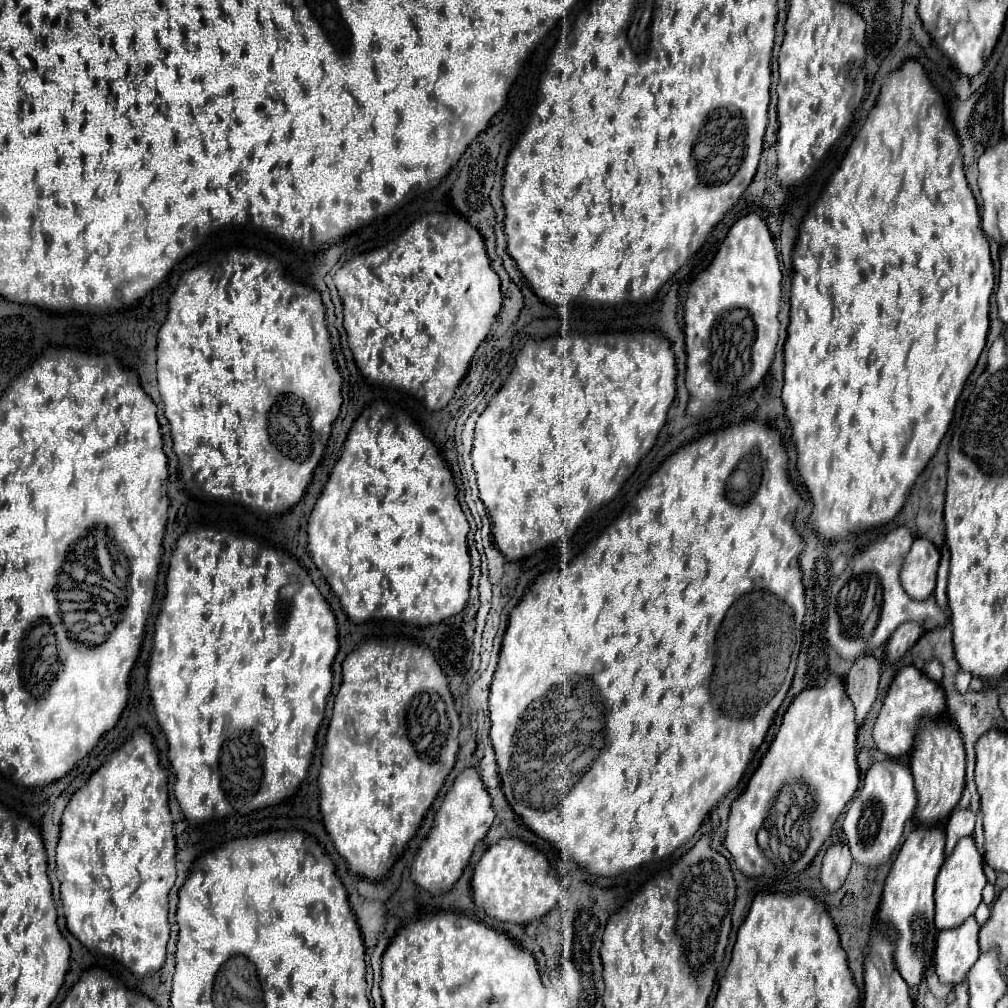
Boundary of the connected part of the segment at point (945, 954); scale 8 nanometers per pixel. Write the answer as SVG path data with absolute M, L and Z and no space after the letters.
M971 916L961 926L941 930L935 948L935 972L943 984L959 984L979 958L979 924Z

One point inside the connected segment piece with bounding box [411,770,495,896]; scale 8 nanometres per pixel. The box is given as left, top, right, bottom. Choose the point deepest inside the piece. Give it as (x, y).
(464, 818)

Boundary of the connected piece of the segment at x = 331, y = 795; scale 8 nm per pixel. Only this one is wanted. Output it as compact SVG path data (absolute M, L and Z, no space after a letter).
M369 640L359 644L345 658L343 684L335 698L333 718L323 748L319 808L325 830L351 872L371 882L381 882L387 876L455 766L459 730L461 722L449 692L447 676L425 646L409 640Z

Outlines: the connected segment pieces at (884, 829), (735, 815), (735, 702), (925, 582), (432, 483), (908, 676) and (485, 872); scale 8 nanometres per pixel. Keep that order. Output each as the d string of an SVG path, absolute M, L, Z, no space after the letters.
M895 760L875 762L867 770L865 786L859 790L859 796L855 796L843 822L843 832L853 860L865 868L877 868L887 862L901 842L903 826L913 816L915 806L917 798L911 770Z
M829 676L825 686L801 692L783 716L783 724L765 754L759 770L751 776L747 790L731 806L725 848L735 858L745 876L781 876L805 870L825 840L831 838L833 824L859 788L857 768L857 726L853 724L853 704L845 696L845 684Z
M745 422L745 424L730 424L719 429L708 432L706 435L693 440L685 448L677 450L673 456L669 456L661 468L647 480L647 484L641 488L641 492L635 496L633 504L629 510L625 510L615 524L611 524L599 538L592 540L583 554L579 554L568 568L561 568L558 573L546 571L538 575L535 584L529 588L529 592L523 596L523 600L513 608L509 616L509 628L503 636L501 652L499 652L499 666L495 670L495 678L491 684L491 698L489 698L489 712L491 712L491 744L497 756L497 766L499 766L499 776L503 782L503 792L513 808L513 812L523 820L523 824L537 834L539 838L551 842L563 860L573 860L582 868L587 868L595 876L619 876L621 872L627 872L631 868L637 868L643 864L651 863L671 856L679 846L687 844L695 832L701 828L703 820L709 816L709 812L719 804L719 800L731 792L743 778L753 754L759 750L759 746L765 740L765 734L771 726L771 720L775 712L779 710L791 680L795 672L795 662L797 662L797 650L795 650L795 640L797 640L797 630L803 626L805 618L805 600L803 600L803 574L799 568L799 556L803 552L803 540L797 534L793 520L797 514L797 508L801 506L801 496L797 490L789 484L787 478L787 454L781 444L781 434L775 428L761 426L757 422Z
M917 538L901 570L901 584L909 596L925 600L933 594L937 582L937 570L941 562L941 552L927 538Z
M375 402L353 424L345 450L309 516L307 548L351 622L379 618L431 626L459 614L469 600L467 532L469 524L457 502L453 476L435 444L403 412Z
M915 666L901 668L897 672L897 676L893 678L893 682L887 690L885 702L881 706L881 712L875 720L873 740L875 740L877 750L891 756L891 758L901 758L901 756L909 754L913 748L913 740L915 740L915 732L917 732L919 722L923 718L939 720L945 716L945 712L947 712L947 702L945 702L945 692L943 692L941 684L927 678Z
M501 838L489 846L489 850L475 864L471 888L473 902L483 908L487 916L521 926L545 916L557 906L559 896L565 892L545 854L521 842L519 838Z

